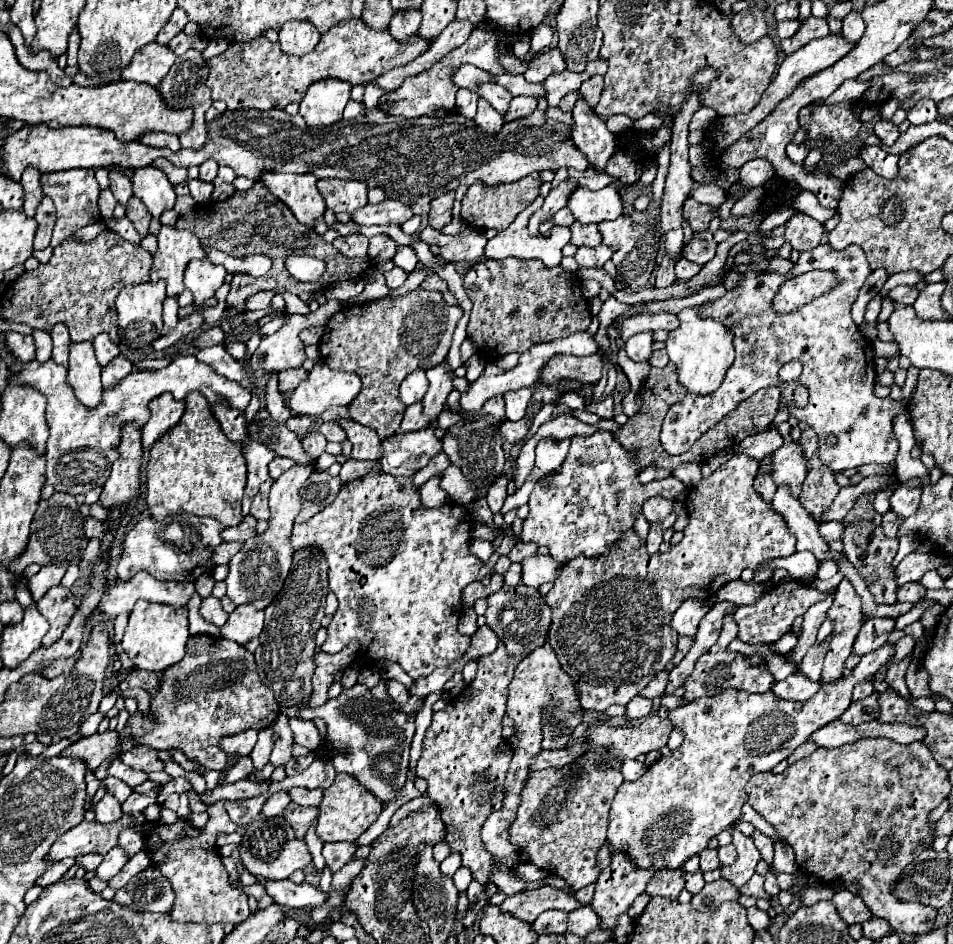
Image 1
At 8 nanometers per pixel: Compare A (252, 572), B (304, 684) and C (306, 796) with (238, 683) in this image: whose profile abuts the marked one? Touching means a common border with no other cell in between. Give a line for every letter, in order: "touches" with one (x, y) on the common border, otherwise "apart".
A: apart
B: touches (264, 684)
C: apart

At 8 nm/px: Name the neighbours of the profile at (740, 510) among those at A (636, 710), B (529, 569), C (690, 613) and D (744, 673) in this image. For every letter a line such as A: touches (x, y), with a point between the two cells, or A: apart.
A: touches (631, 699)
B: touches (557, 574)
C: touches (678, 607)
D: apart

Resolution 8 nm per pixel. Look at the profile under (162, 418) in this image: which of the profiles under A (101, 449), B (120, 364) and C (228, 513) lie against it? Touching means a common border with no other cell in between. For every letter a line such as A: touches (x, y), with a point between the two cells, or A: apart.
A: touches (156, 397)
B: apart
C: touches (173, 426)

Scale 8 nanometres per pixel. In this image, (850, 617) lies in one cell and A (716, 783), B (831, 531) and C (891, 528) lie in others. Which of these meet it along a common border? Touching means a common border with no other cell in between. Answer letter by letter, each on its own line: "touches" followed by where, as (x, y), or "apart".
A: touches (833, 682)
B: apart
C: apart

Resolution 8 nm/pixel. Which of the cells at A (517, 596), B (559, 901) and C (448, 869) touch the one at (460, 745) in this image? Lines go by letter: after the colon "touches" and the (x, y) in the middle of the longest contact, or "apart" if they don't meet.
A: touches (508, 651)
B: touches (516, 893)
C: touches (459, 855)

